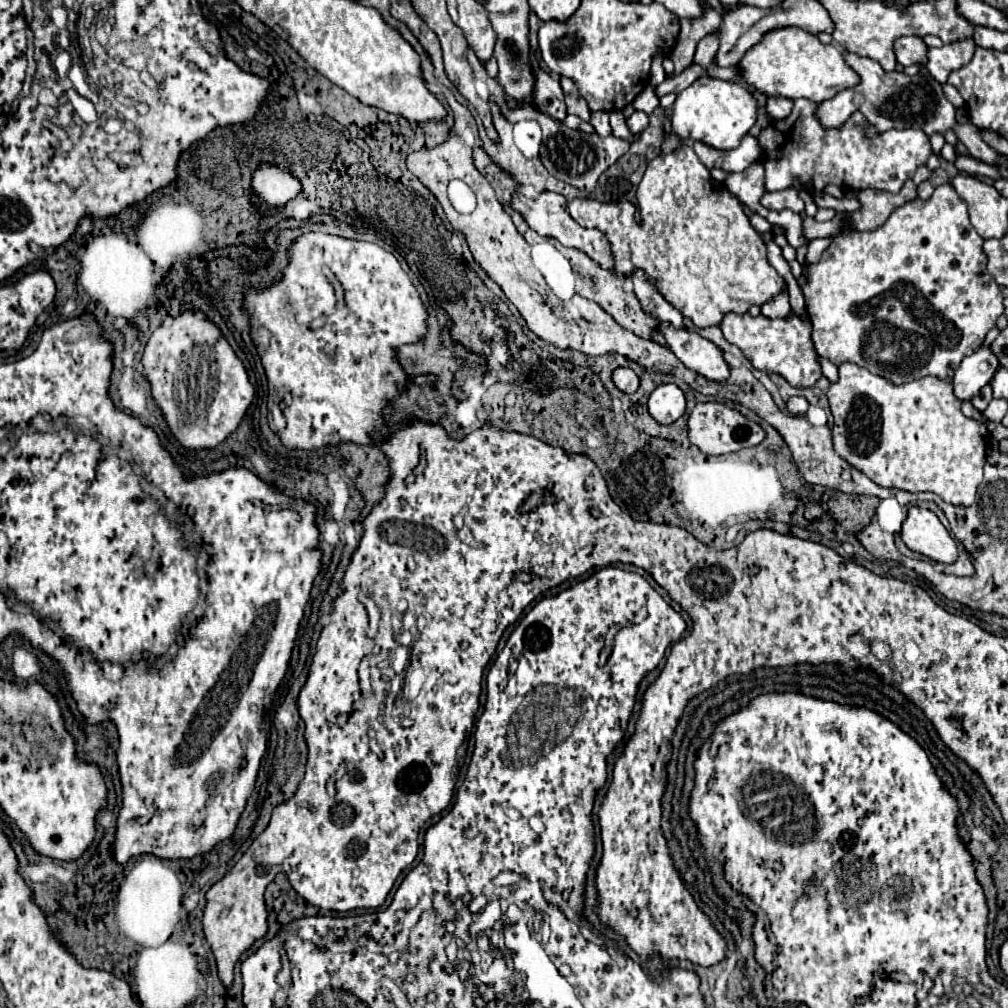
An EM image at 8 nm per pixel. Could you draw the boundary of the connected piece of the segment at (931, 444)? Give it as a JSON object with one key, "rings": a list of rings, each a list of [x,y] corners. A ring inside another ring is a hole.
{"rings":[[[840,364],[838,380],[828,388],[828,402],[834,416],[834,450],[880,486],[906,492],[934,492],[946,504],[970,506],[976,498],[978,484],[982,482],[982,466],[986,462],[984,450],[990,436],[986,436],[988,428],[982,422],[970,420],[962,414],[960,400],[956,400],[952,388],[950,380],[938,380],[934,376],[896,386],[856,364]]]}

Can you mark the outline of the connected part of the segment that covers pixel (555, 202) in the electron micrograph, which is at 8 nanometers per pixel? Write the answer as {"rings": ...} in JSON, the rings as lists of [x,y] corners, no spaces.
{"rings":[[[542,192],[536,200],[534,198],[526,198],[524,194],[518,194],[514,198],[512,204],[518,212],[522,212],[522,216],[526,218],[526,222],[530,224],[532,230],[536,230],[540,236],[548,236],[548,238],[556,238],[560,244],[570,246],[570,248],[580,248],[584,250],[592,260],[596,260],[600,266],[604,268],[614,268],[616,260],[610,248],[608,238],[604,236],[604,232],[600,232],[598,228],[582,228],[566,210],[568,200],[562,194],[554,194],[554,192]]]}

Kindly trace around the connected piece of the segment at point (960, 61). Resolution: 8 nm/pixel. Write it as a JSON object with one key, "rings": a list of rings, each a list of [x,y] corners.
{"rings":[[[974,40],[952,42],[942,48],[928,48],[928,72],[940,82],[946,84],[950,72],[966,66],[974,58],[976,44]]]}

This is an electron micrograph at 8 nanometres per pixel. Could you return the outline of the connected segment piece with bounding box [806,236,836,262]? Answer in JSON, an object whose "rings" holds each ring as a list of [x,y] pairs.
{"rings":[[[826,236],[826,238],[814,238],[814,240],[810,240],[806,262],[810,262],[810,260],[820,260],[822,252],[828,248],[828,244],[830,244],[834,238],[836,238],[836,236]]]}

